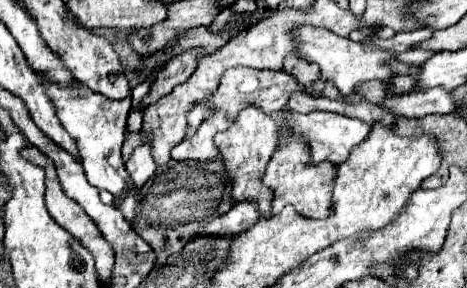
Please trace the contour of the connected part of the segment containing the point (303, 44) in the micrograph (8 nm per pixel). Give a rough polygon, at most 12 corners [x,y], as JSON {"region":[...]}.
{"region":[[295,28],[297,56],[319,64],[317,94],[333,82],[351,96],[359,82],[417,74],[391,52]]}

